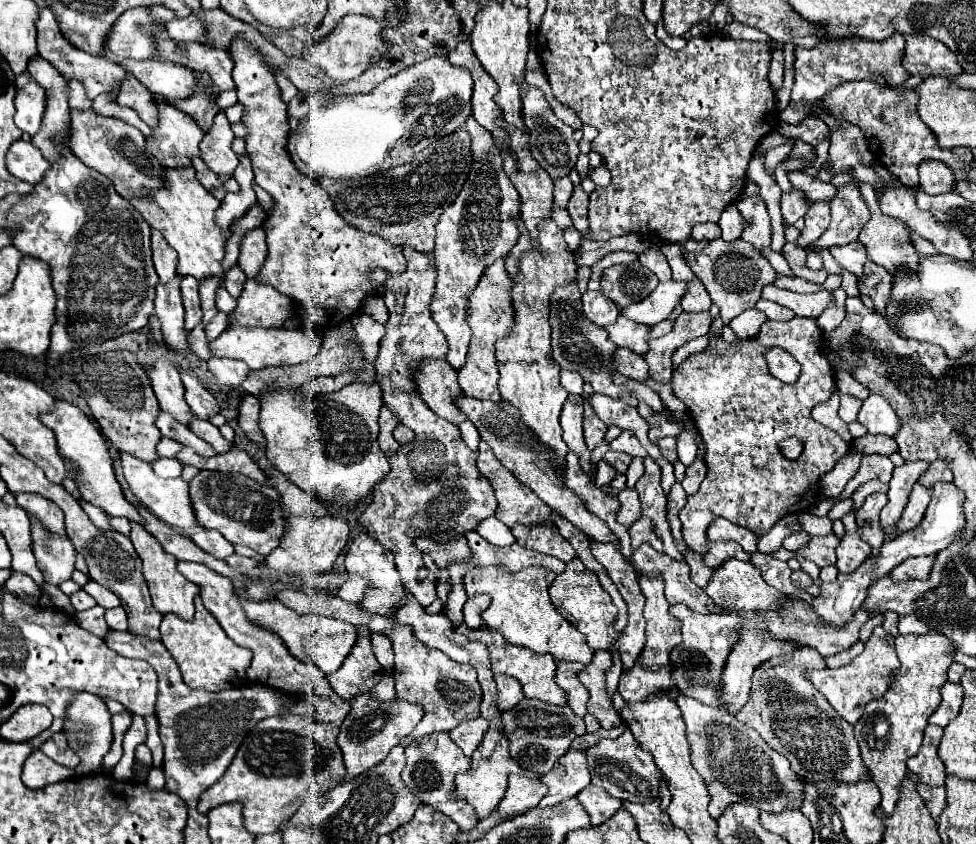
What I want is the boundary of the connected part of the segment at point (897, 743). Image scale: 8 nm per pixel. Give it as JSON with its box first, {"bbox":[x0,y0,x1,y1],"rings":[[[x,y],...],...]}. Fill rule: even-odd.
{"bbox":[854,632,954,816],"rings":[[[928,632],[924,636],[906,634],[896,636],[896,654],[900,660],[900,668],[894,672],[896,678],[882,698],[868,702],[862,718],[854,726],[862,760],[882,792],[880,808],[886,816],[892,814],[898,800],[898,784],[906,776],[906,760],[920,748],[924,728],[928,726],[928,716],[942,700],[940,688],[948,680],[946,672],[954,660],[954,646],[942,638],[940,632]]]}

